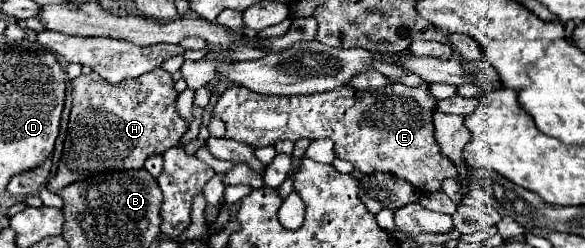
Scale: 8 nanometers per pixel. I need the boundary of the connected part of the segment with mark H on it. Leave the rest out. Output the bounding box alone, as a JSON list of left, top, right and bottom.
[46,68,206,192]

